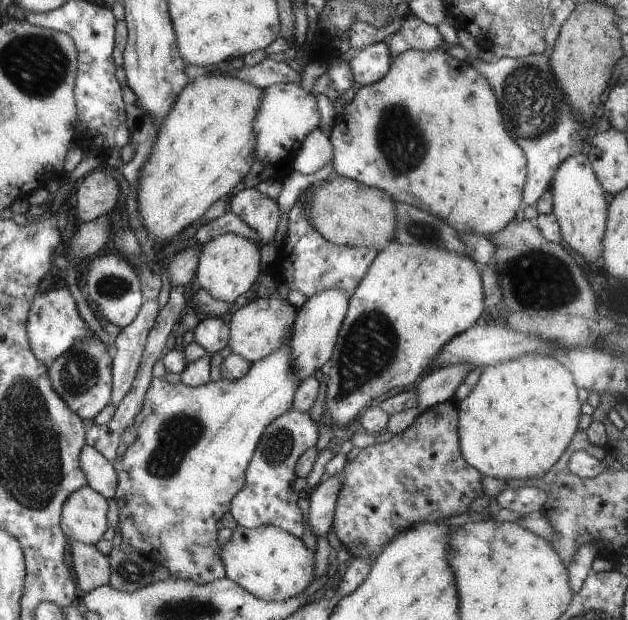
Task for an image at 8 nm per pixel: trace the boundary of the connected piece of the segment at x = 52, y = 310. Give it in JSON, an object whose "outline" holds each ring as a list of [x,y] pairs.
{"outline":[[[67,287],[53,288],[35,293],[31,300],[27,316],[27,339],[31,351],[48,366],[59,354],[66,352],[74,341],[89,337],[92,332],[78,315],[76,302]]]}

